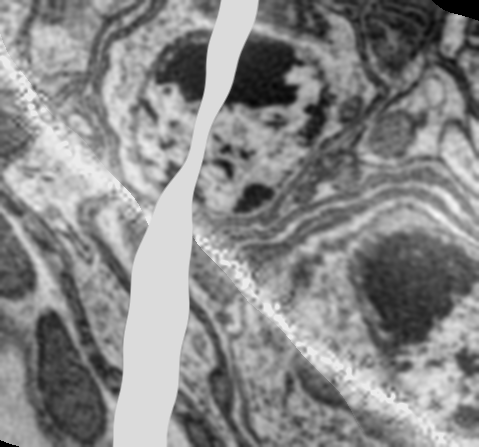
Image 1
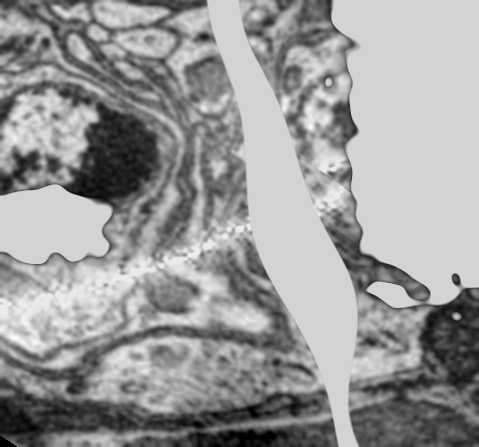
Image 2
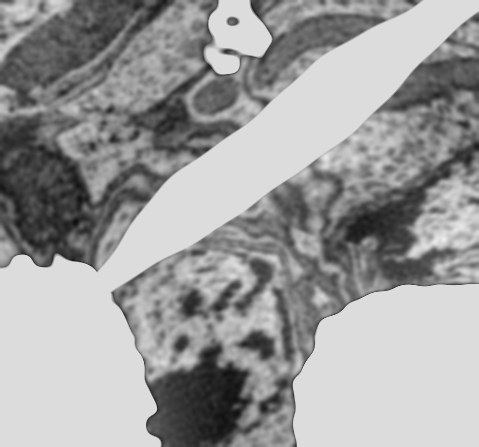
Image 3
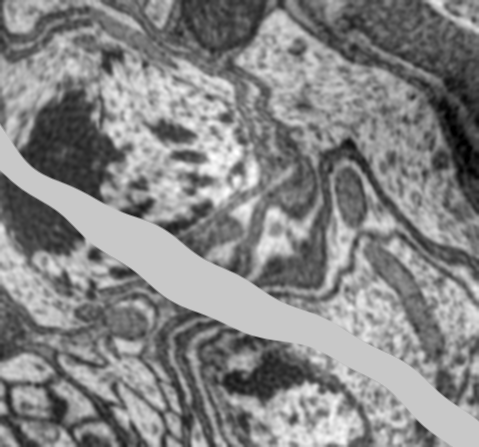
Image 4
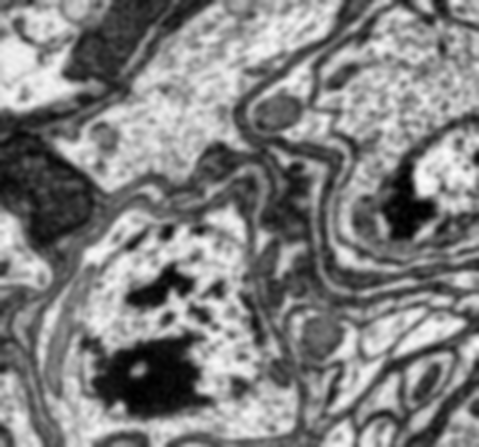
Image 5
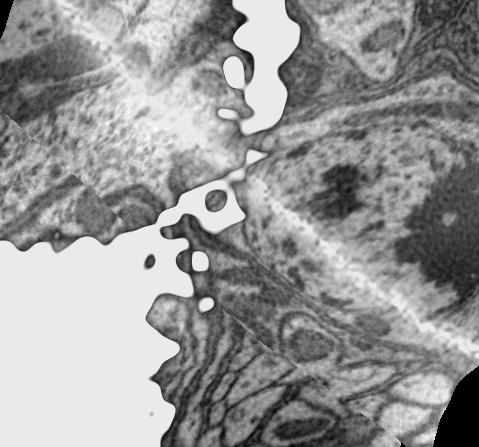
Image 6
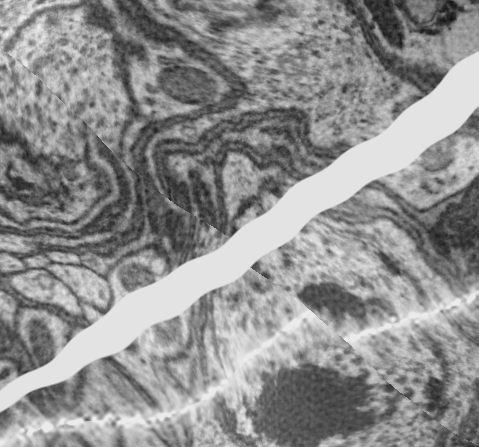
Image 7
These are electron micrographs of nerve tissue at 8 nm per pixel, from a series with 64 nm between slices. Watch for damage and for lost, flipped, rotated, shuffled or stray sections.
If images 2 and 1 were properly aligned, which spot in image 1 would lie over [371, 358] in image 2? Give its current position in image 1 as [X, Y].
[40, 198]

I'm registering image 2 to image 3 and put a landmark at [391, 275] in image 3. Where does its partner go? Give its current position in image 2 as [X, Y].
[138, 142]

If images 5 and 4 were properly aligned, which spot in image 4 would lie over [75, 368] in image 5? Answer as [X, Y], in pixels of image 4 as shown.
[87, 64]

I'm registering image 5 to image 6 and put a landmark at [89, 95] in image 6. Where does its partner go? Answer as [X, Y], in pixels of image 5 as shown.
[163, 41]

